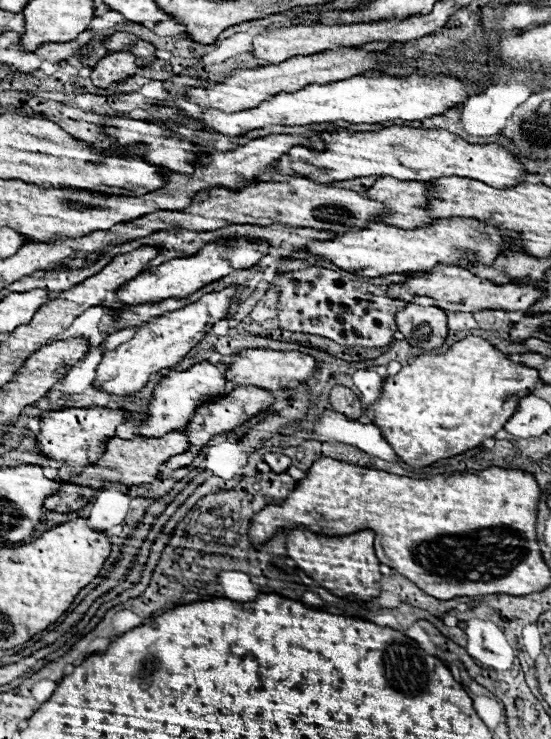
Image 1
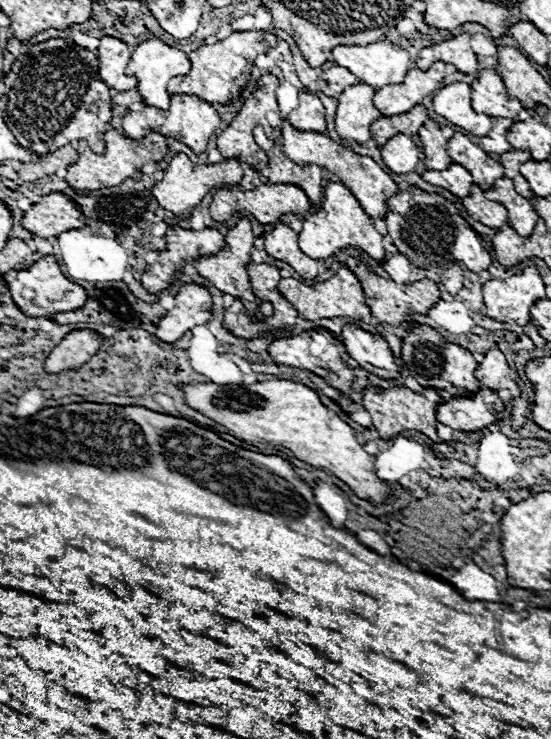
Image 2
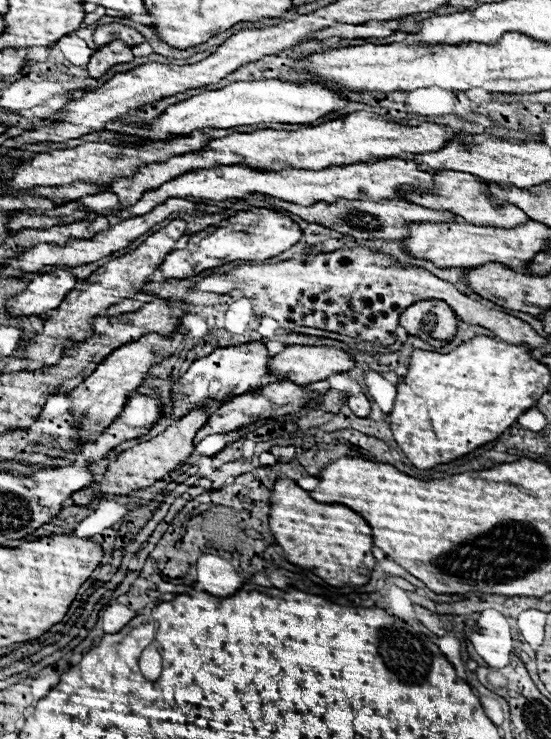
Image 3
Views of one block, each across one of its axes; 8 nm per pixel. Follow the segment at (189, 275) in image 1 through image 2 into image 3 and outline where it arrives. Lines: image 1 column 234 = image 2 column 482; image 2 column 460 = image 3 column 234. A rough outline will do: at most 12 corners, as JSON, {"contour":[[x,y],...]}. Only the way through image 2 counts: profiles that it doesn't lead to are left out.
{"contour":[[252,208],[190,236],[158,266],[164,280],[286,252],[302,230]]}

